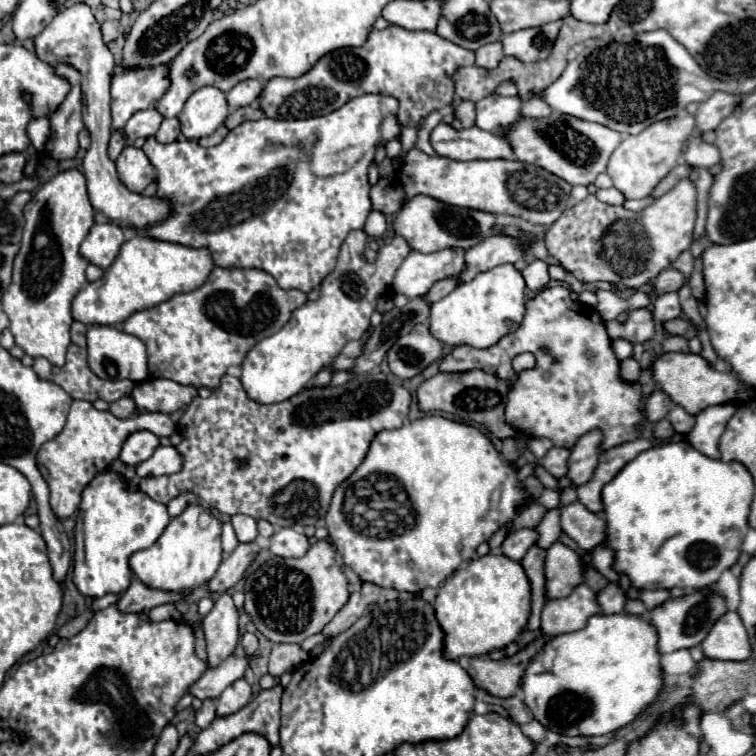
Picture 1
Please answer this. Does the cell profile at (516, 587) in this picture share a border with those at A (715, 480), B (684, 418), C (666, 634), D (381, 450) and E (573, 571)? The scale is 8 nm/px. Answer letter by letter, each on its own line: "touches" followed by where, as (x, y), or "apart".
A: apart
B: apart
C: apart
D: touches (454, 571)
E: apart

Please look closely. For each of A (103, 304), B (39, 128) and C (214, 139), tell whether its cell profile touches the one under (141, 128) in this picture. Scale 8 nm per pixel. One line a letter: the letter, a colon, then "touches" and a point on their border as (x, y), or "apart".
A: apart
B: apart
C: apart

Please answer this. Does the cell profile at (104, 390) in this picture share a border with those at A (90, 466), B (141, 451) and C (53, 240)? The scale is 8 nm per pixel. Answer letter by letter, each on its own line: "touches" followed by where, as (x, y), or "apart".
A: touches (82, 399)
B: apart
C: touches (66, 356)

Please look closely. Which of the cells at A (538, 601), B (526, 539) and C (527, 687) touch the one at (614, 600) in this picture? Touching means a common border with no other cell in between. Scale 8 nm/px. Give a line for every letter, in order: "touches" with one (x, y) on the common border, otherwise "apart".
A: apart
B: apart
C: touches (612, 613)

